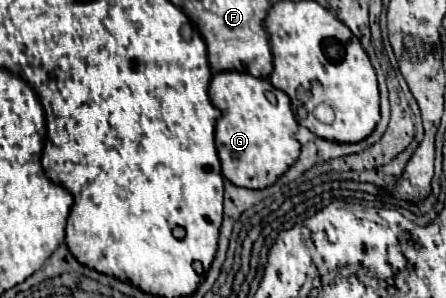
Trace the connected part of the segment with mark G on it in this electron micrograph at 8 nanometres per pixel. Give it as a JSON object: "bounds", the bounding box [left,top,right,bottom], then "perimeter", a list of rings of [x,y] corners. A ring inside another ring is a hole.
{"bounds":[208,72,300,190],"perimeter":[[[218,72],[210,82],[208,94],[212,104],[220,110],[220,118],[216,122],[216,148],[226,180],[234,186],[262,190],[272,186],[294,166],[300,156],[300,142],[296,138],[298,122],[292,112],[290,98],[284,92],[274,90],[268,80],[254,78],[250,74]],[[268,92],[276,96],[276,102],[266,98]]]}

